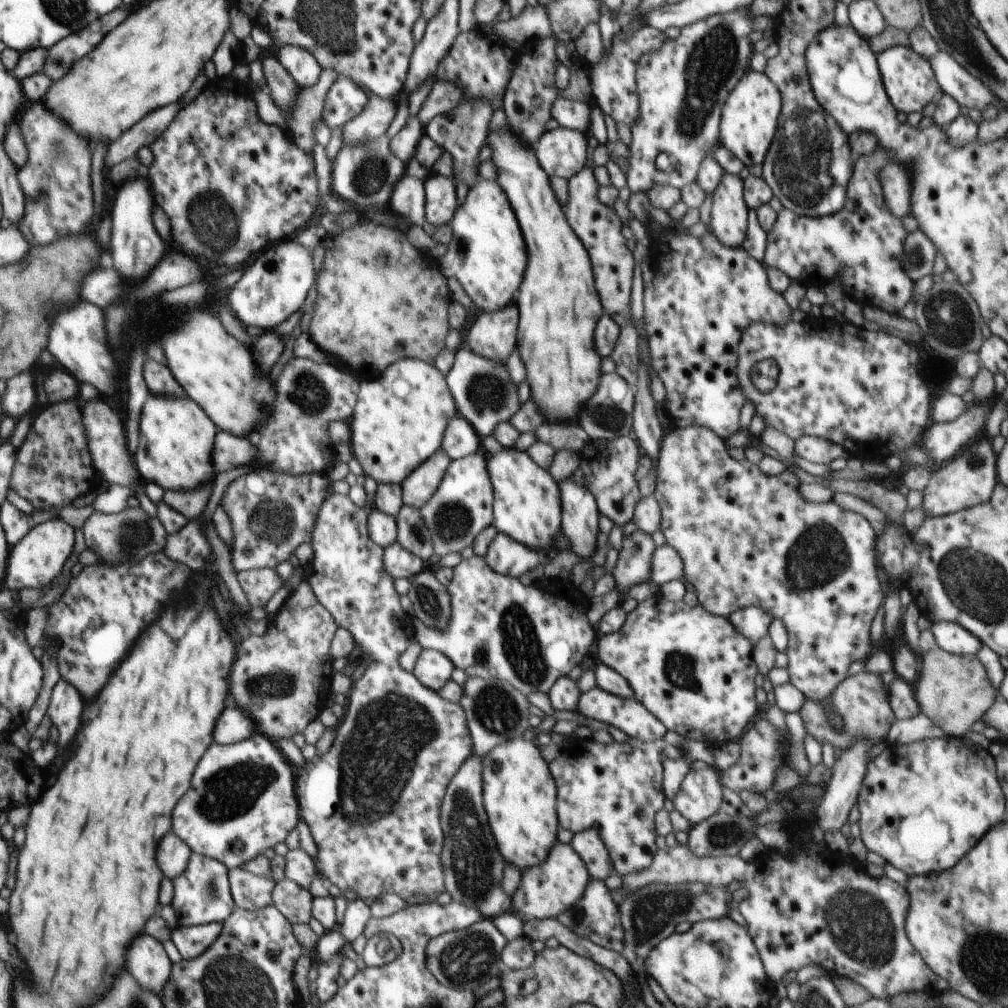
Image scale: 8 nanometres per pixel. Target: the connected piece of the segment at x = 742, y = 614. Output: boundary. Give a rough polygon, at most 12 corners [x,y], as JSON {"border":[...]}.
{"border":[[761,606],[728,618],[753,643],[769,636],[773,614]]}

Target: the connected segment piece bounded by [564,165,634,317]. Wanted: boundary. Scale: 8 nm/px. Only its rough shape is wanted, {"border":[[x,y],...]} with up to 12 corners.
{"border":[[587,165],[564,212],[605,314],[630,316],[634,255]]}

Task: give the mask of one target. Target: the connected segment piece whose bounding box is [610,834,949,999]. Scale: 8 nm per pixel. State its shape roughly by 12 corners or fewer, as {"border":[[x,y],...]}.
{"border":[[660,848],[621,875],[750,891],[765,971],[817,966],[875,998],[943,993],[908,938],[907,888],[807,848],[760,860]]}

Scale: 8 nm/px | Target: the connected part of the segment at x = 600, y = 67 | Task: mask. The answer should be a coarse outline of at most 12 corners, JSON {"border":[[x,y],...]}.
{"border":[[650,25],[616,30],[610,56],[590,70],[593,101],[630,127],[639,120],[635,77],[667,37]]}

